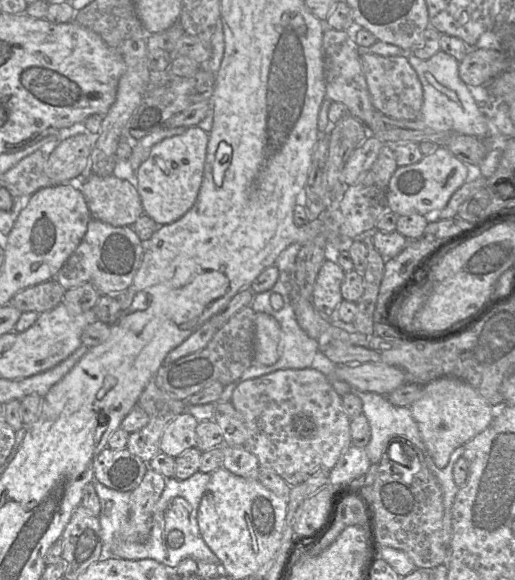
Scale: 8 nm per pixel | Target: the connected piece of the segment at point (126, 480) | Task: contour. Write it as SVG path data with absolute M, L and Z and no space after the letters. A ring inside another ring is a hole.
M105 447L94 463L94 480L119 492L131 492L142 481L148 463L131 454L126 447L111 450Z

